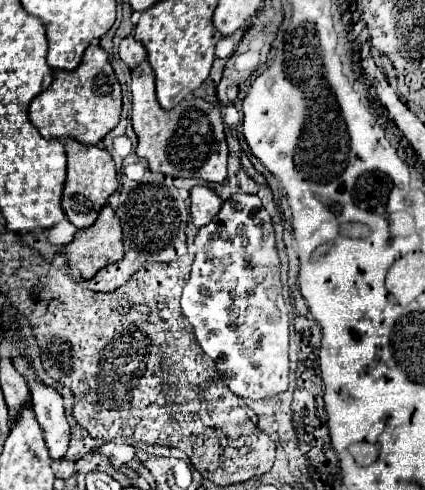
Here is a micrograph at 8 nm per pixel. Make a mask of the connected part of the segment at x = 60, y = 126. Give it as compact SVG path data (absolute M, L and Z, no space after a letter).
M97 42L87 48L81 64L73 72L55 70L53 84L35 96L29 108L29 120L43 138L73 138L87 146L99 144L119 124L119 116L121 86L105 50Z

